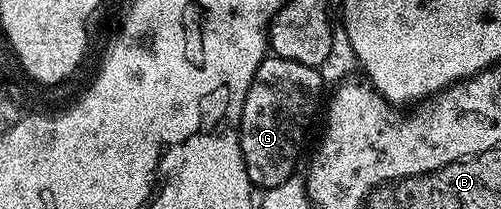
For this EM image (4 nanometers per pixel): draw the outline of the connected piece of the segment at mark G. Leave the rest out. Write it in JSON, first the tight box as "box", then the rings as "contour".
{"box":[241,55,325,191],"contour":[[[267,55],[263,59],[263,63],[259,63],[259,71],[255,71],[255,79],[251,79],[251,87],[247,91],[247,99],[243,103],[243,111],[241,112],[241,150],[243,151],[243,159],[247,167],[247,175],[249,182],[258,190],[266,191],[273,187],[277,187],[284,180],[294,176],[298,172],[297,160],[301,157],[301,148],[305,145],[305,136],[309,133],[309,128],[313,125],[313,120],[318,120],[319,114],[323,109],[323,97],[321,101],[321,92],[325,89],[325,81],[321,78],[322,70],[320,68],[304,65],[303,63],[295,63],[295,59],[283,59],[276,55]]]}

